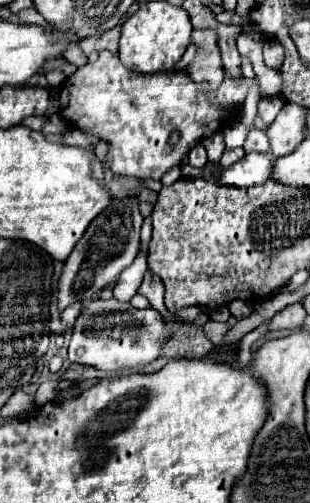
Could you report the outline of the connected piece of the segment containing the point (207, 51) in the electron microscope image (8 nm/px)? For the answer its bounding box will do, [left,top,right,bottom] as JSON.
[186,29,224,91]

